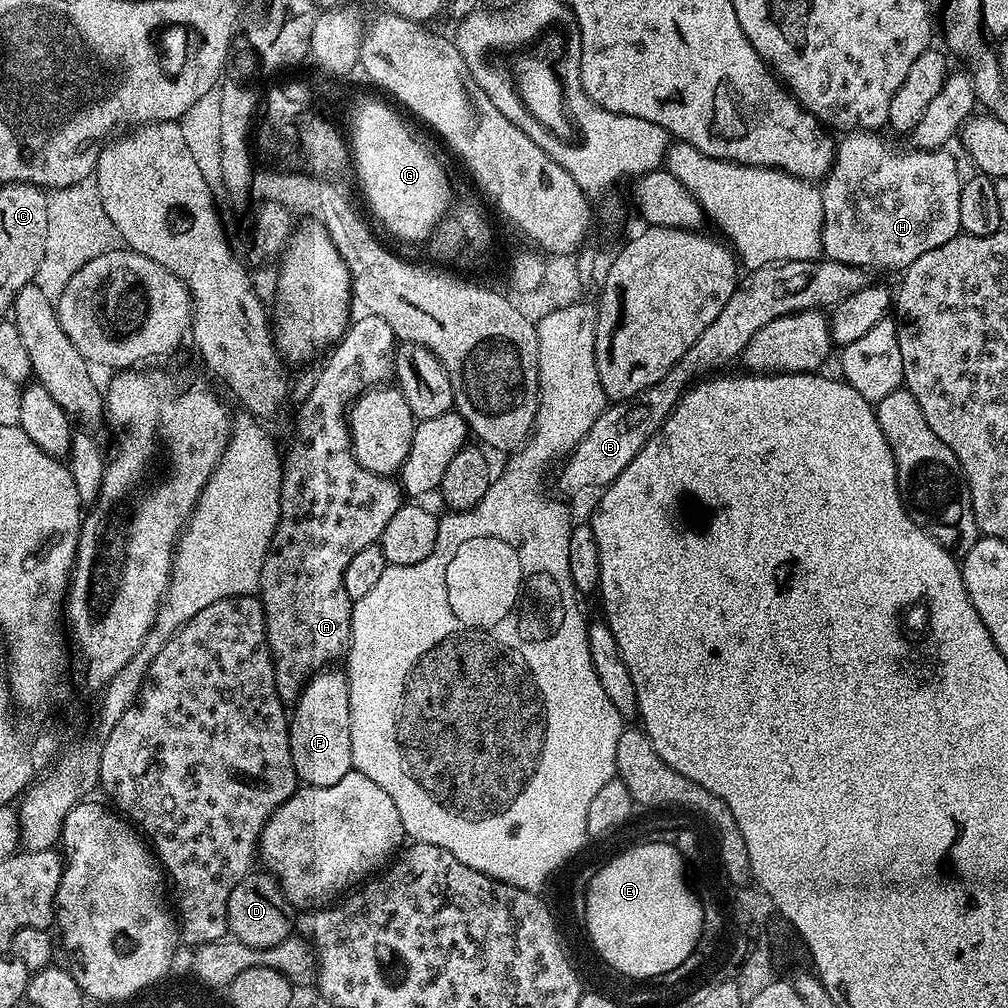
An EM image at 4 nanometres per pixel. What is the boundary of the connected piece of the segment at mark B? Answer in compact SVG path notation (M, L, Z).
M827 258L763 264L761 268L751 269L747 275L745 280L743 277L737 283L726 306L722 306L722 314L718 314L718 318L714 318L714 322L702 330L702 338L698 338L698 342L694 342L694 346L682 354L680 361L662 379L629 400L609 403L594 426L586 430L584 437L573 446L563 461L564 469L560 472L562 491L584 492L587 488L603 490L615 482L618 474L622 474L622 470L634 462L638 450L642 450L652 435L660 431L689 385L713 370L723 369L720 367L730 363L735 356L737 359L750 338L754 338L754 334L758 334L766 322L774 322L774 318L789 316L791 312L831 309L846 298L858 294L870 283L869 273L865 269Z

